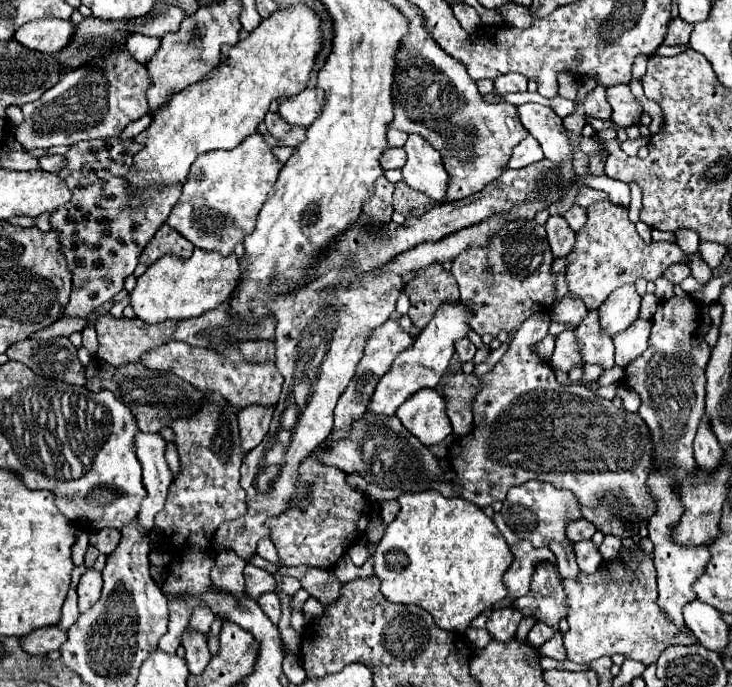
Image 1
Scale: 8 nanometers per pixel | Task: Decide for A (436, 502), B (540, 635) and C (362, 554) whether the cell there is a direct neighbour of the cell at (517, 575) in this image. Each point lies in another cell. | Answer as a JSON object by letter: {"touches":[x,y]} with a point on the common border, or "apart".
{"A":{"touches":[506,570]},"B":"apart","C":"apart"}

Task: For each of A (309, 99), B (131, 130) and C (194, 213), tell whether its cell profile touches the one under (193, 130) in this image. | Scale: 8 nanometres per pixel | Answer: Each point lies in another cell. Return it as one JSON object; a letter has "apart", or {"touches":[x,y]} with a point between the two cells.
{"A":{"touches":[292,95]},"B":{"touches":[148,126]},"C":{"touches":[214,150]}}

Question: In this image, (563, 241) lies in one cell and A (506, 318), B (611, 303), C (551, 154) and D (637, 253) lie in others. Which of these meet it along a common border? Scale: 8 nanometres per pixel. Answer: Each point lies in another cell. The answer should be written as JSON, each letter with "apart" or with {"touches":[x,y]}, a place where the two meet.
{"A":{"touches":[548,243]},"B":"apart","C":"apart","D":{"touches":[573,245]}}

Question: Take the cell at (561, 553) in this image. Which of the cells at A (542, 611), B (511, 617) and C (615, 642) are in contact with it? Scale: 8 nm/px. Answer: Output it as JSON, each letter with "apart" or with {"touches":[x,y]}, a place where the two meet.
{"A":{"touches":[557,569]},"B":"apart","C":{"touches":[571,577]}}

